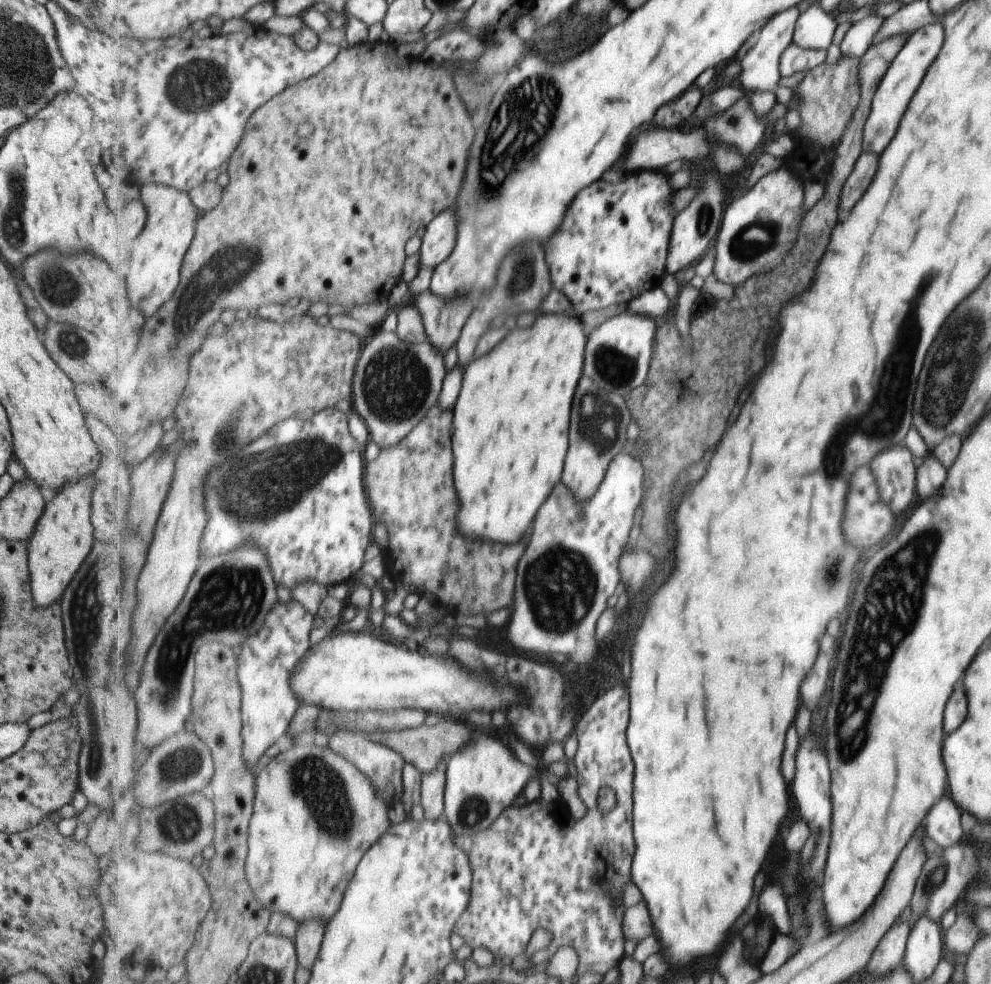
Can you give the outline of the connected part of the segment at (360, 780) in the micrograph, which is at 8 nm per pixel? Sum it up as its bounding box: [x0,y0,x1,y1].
[246,741,391,924]

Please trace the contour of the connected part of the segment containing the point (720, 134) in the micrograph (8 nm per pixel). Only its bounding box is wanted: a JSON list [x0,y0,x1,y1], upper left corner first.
[707,92,785,157]

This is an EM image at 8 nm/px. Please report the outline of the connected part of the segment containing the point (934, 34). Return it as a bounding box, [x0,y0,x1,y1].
[862,21,943,154]

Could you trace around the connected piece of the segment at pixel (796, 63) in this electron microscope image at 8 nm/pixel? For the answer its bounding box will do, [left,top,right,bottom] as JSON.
[779,44,826,76]

